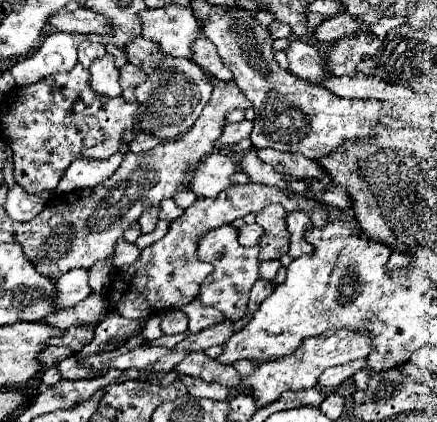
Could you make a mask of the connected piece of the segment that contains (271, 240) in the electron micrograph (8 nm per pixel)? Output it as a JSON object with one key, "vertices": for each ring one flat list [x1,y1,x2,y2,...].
{"vertices":[[267,205,257,213,257,223,265,229,265,235,259,241,261,261,279,259,289,251,289,233,285,225,285,209,283,205]]}

